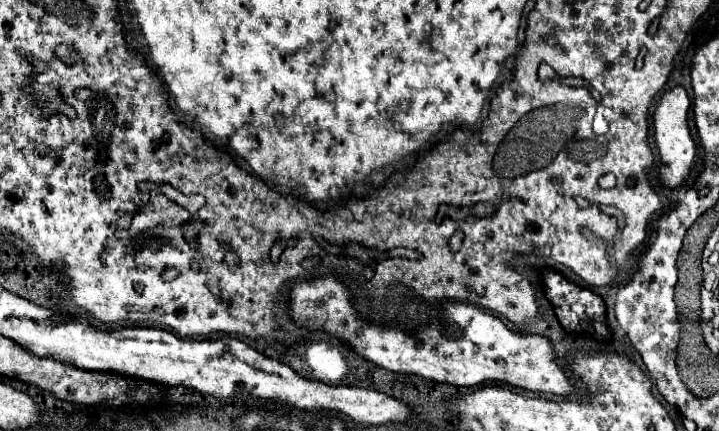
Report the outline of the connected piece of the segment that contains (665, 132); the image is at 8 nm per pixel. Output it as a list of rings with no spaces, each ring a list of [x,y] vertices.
[[[672,87],[666,91],[660,99],[660,103],[654,109],[654,139],[660,155],[660,165],[658,165],[658,181],[664,187],[678,187],[690,173],[690,167],[696,159],[696,145],[692,141],[690,129],[688,129],[688,109],[690,109],[690,99],[684,91],[684,87]]]

